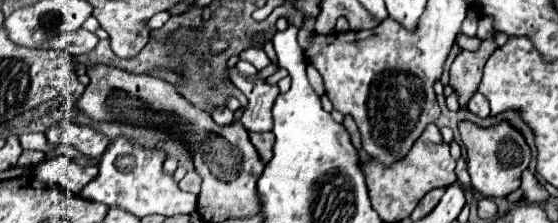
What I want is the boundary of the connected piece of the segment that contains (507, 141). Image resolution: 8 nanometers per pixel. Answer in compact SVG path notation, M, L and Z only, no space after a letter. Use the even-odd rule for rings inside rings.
M469 121L459 123L459 131L463 143L467 147L467 165L473 189L477 189L483 197L507 197L517 191L521 185L521 171L529 167L531 151L523 139L523 135L507 123L499 123L489 129L481 129Z

